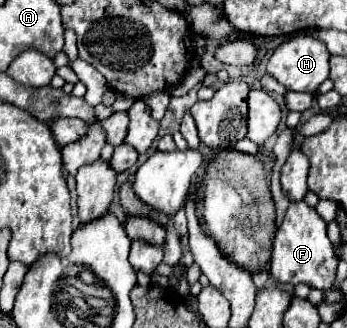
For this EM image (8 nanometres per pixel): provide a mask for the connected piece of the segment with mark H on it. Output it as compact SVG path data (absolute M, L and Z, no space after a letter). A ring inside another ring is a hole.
M297 34L287 42L283 42L279 48L275 48L273 56L267 62L267 74L271 74L277 82L281 82L287 90L315 94L317 88L329 78L329 58L331 56L327 48L323 48L319 40L305 34Z

